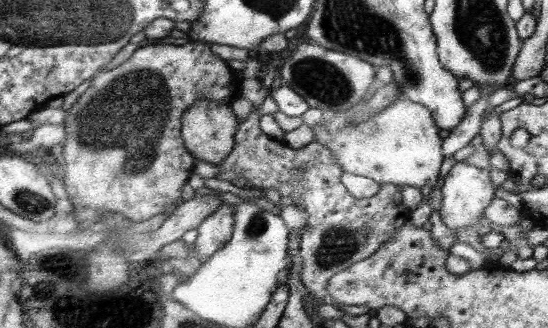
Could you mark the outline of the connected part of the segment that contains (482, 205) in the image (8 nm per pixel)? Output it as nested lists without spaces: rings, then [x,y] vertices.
[[[457,161],[449,170],[449,173],[441,179],[442,208],[440,216],[443,223],[457,235],[464,227],[476,229],[476,223],[484,217],[484,211],[489,207],[491,200],[495,197],[495,188],[490,178],[490,171]]]

